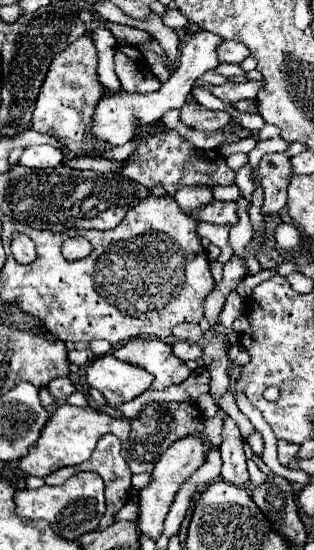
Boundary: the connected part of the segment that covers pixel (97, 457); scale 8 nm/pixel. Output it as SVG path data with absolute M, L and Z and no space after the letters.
M105 435L105 437L99 439L99 443L97 443L97 447L95 447L95 451L93 451L93 455L91 455L91 459L83 461L81 465L61 467L61 469L57 469L57 471L53 471L51 475L45 477L45 483L47 483L47 485L59 485L59 483L65 483L69 477L73 477L73 475L79 473L79 471L95 471L95 473L99 473L99 475L103 477L103 481L105 481L105 501L107 501L107 509L105 509L105 513L103 513L103 517L101 517L97 529L107 529L107 527L113 523L113 515L127 503L129 493L131 493L131 471L129 471L129 465L125 463L125 459L121 457L119 449L121 449L119 437L115 437L115 435Z

